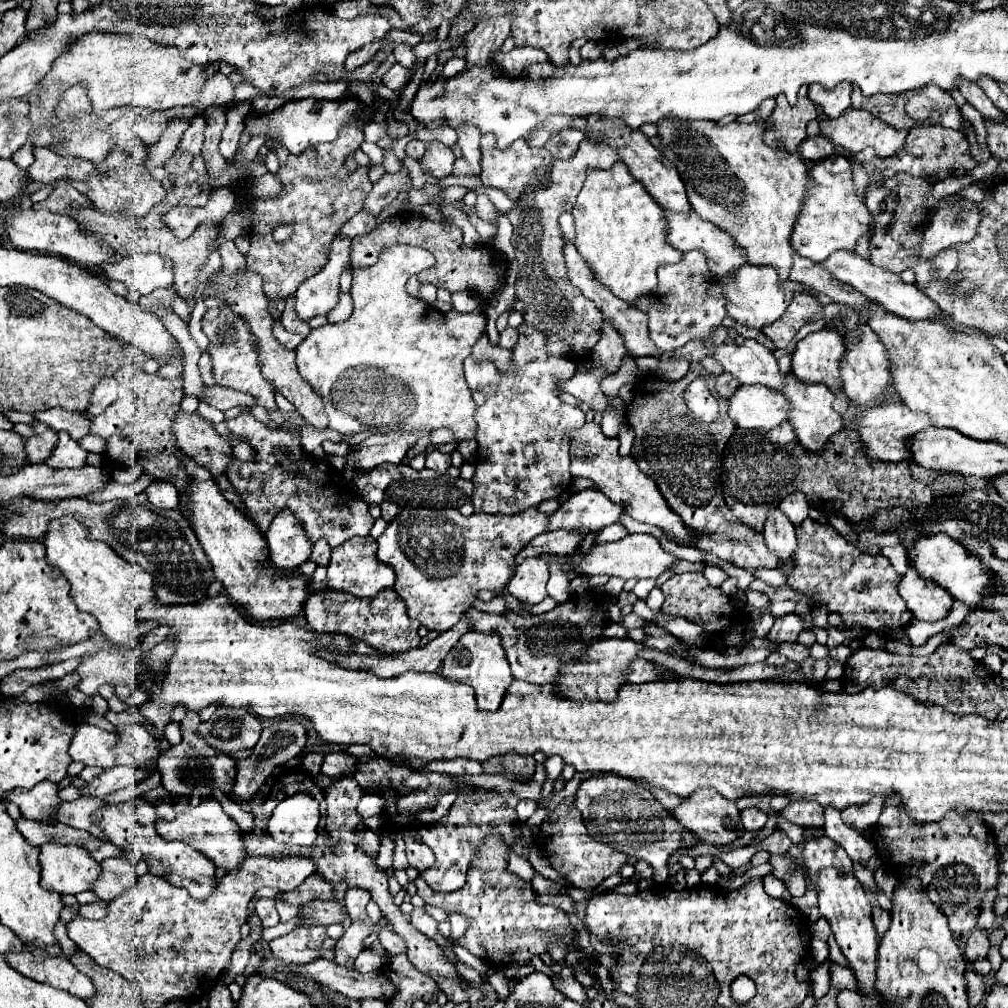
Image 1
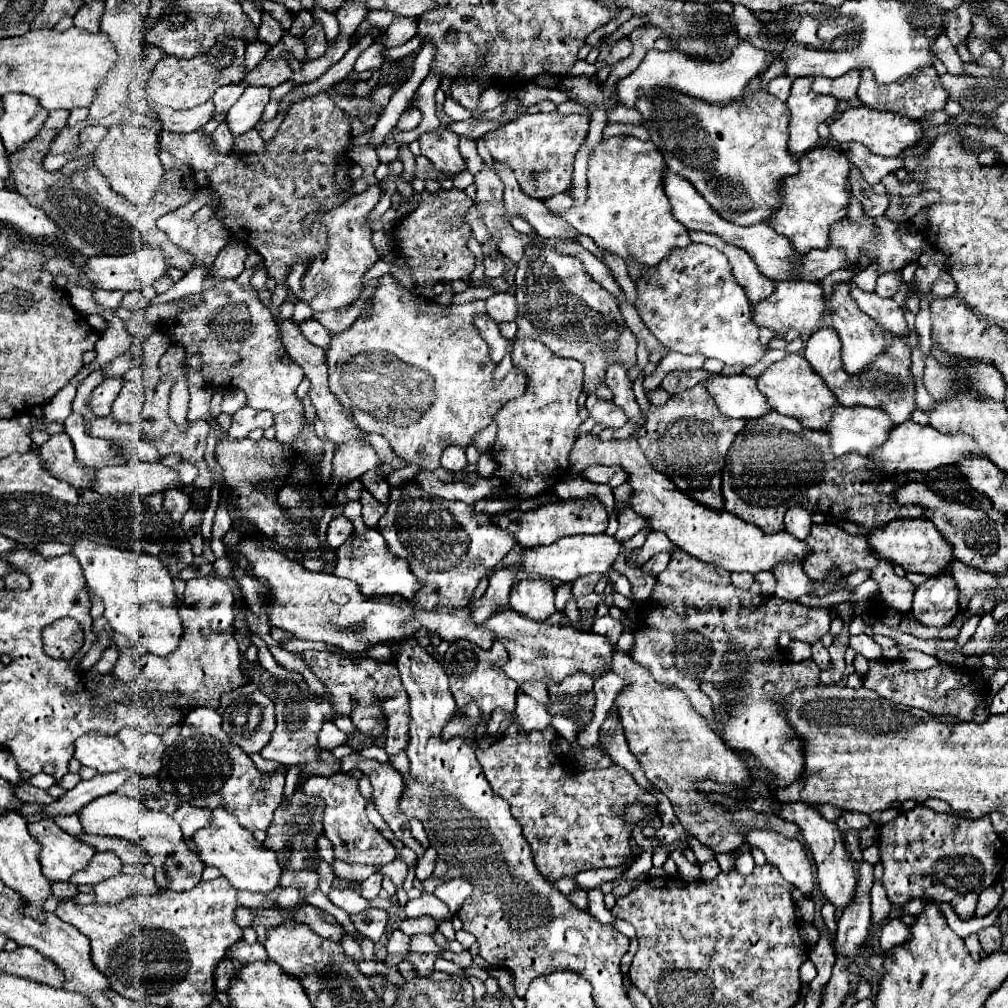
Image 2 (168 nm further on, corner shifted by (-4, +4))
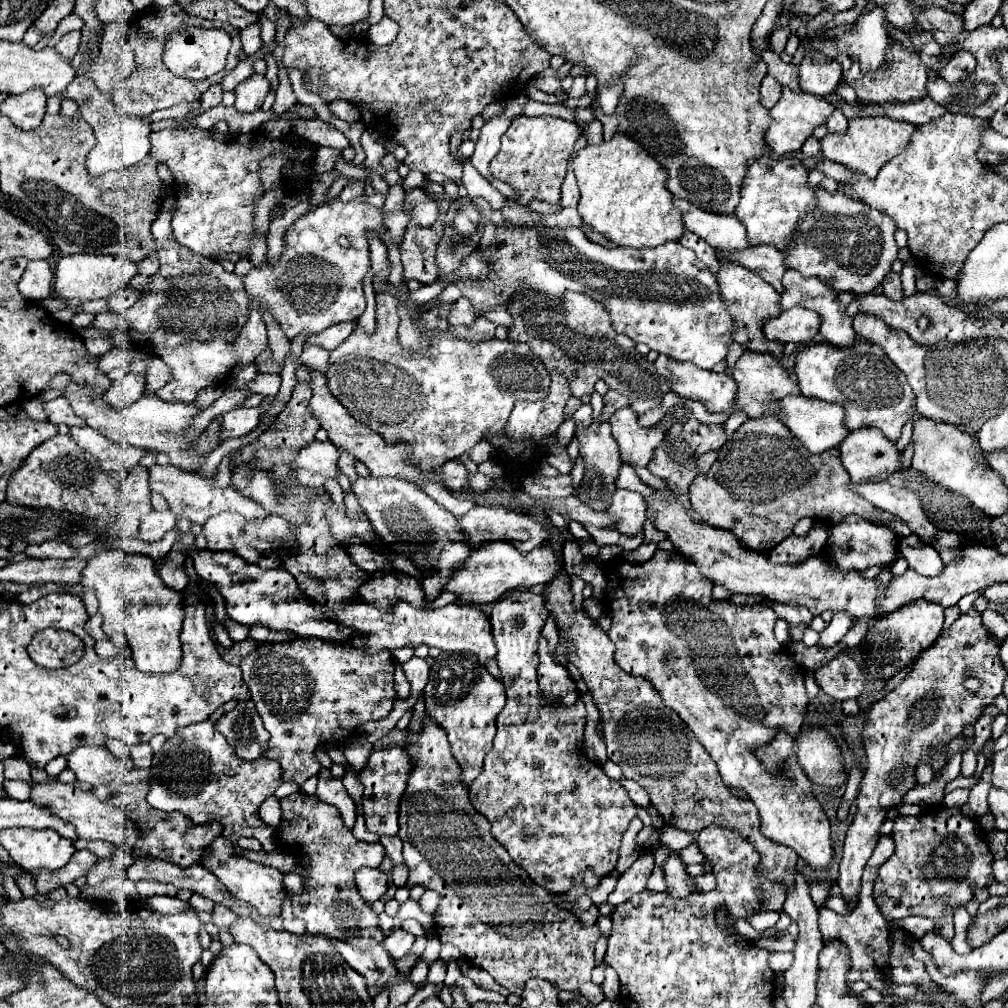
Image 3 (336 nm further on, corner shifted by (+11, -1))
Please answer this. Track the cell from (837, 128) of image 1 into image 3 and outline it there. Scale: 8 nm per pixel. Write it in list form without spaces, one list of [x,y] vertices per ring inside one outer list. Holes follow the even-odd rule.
[[[856,118],[850,122],[846,134],[826,134],[822,138],[822,156],[856,172],[864,172],[870,178],[876,178],[878,170],[910,142],[914,130],[916,126],[908,122],[896,122],[888,118]]]

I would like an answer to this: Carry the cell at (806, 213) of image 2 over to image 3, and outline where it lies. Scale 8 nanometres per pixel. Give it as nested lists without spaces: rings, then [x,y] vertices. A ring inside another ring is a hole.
[[[762,156],[748,160],[748,172],[740,188],[740,204],[734,216],[746,226],[746,236],[750,244],[772,244],[784,250],[798,226],[798,220],[816,204],[814,188],[808,186],[808,170],[796,156],[770,158]]]

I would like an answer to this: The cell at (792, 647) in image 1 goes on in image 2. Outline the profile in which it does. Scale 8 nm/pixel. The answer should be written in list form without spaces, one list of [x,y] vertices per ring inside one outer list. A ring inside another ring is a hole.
[[[819,641],[811,645],[811,659],[819,665],[819,669],[827,669],[829,667],[829,661],[831,661],[827,649]]]

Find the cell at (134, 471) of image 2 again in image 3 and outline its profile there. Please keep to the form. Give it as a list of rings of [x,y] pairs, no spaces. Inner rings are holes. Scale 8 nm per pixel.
[[[152,466],[150,468],[150,488],[152,492],[158,492],[166,498],[166,502],[170,504],[170,508],[178,514],[184,516],[192,522],[204,524],[210,516],[216,516],[220,512],[238,512],[242,514],[246,520],[264,520],[268,514],[264,512],[264,508],[260,504],[256,504],[250,498],[240,496],[232,486],[228,488],[214,488],[214,480],[210,478],[202,478],[200,474],[190,474],[190,472],[182,472],[178,468],[170,466]]]

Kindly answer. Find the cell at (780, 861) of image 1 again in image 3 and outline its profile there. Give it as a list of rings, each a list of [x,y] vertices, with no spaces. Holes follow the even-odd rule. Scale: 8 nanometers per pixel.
[[[886,834],[880,838],[880,842],[876,844],[876,850],[874,854],[870,856],[866,868],[864,868],[864,874],[862,874],[862,890],[860,890],[860,898],[856,908],[842,916],[842,914],[836,914],[828,908],[822,908],[820,910],[820,932],[824,934],[824,940],[842,940],[848,950],[850,950],[850,958],[852,958],[852,974],[850,974],[850,982],[856,982],[856,980],[866,980],[872,988],[880,990],[884,996],[890,994],[890,986],[894,984],[892,982],[892,976],[890,976],[890,948],[892,948],[892,926],[888,924],[888,920],[882,916],[874,896],[872,896],[872,886],[874,886],[874,880],[878,876],[878,870],[880,866],[894,854],[894,840],[892,840],[892,834]]]

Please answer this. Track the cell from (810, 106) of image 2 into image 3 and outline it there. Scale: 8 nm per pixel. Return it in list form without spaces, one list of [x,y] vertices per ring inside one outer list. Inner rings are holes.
[[[782,88],[782,96],[778,100],[778,104],[770,110],[770,126],[766,130],[766,144],[770,146],[774,156],[788,156],[794,154],[802,148],[802,144],[806,142],[806,138],[812,136],[814,128],[826,124],[826,120],[830,118],[834,106],[828,104],[824,98],[818,98],[814,94],[794,94],[790,88]]]

